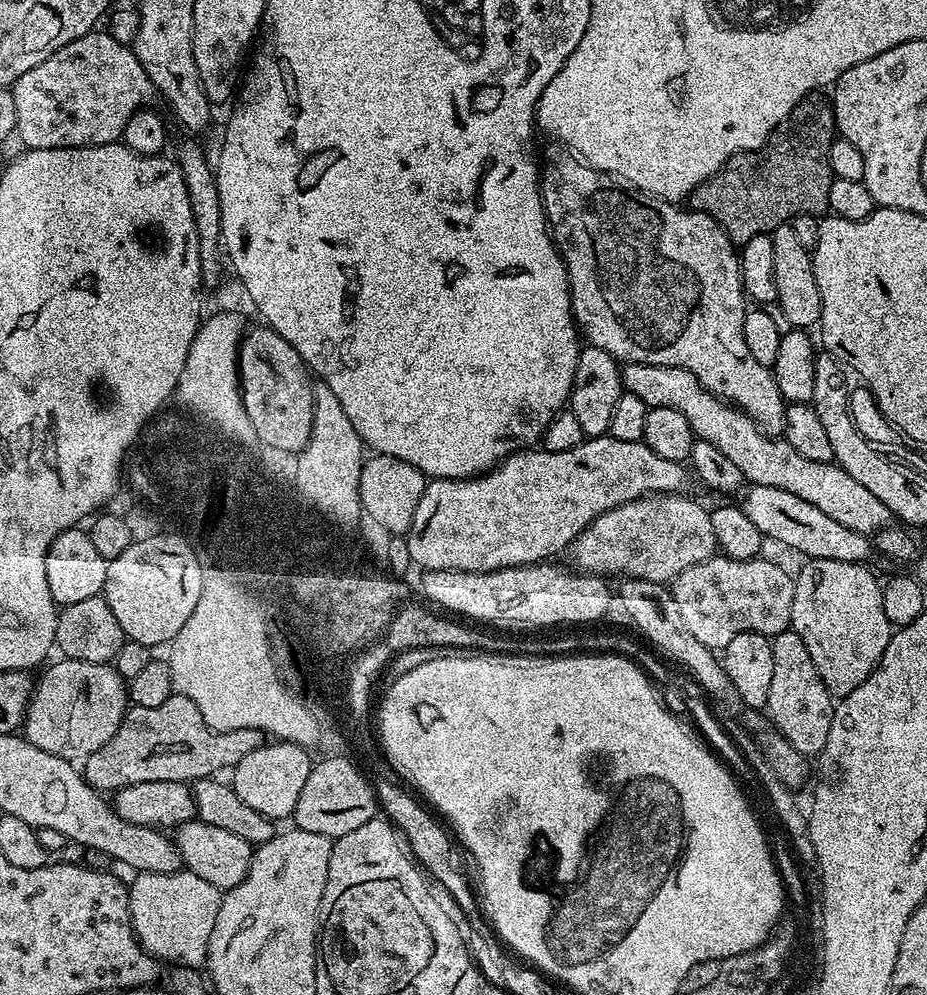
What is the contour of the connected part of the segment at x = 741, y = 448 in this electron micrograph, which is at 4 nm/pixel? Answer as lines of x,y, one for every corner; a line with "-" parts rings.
625,363
621,367
620,373
625,392
634,394
634,398
642,398
642,402
646,402
649,409
678,410
682,414
682,418
686,418
686,422
690,422
693,437
697,440
714,442
714,446
718,446
718,450
722,450
722,454
726,454
726,458
730,458
730,462
734,462
734,466
738,466
738,470
742,470
748,484
774,486
777,490
787,490
788,493
803,498
805,502
810,502
810,506
818,506
818,510
822,510
822,514
834,518
834,522
842,522
842,526
846,526
849,530
875,534
878,530
889,527
893,523
892,512
886,510
886,506
882,506
882,502
878,502
878,498
874,498
874,494
870,494
870,490
866,490
866,486
862,486
857,480
850,478
850,474
846,474
846,470
842,470
839,464
810,462
810,458
802,458
802,454
795,452
794,446
787,444
784,439
768,436
745,412
741,412
733,404
729,404
727,400
719,400
712,392
707,392
698,382
698,378
694,378
694,374
670,366
630,363

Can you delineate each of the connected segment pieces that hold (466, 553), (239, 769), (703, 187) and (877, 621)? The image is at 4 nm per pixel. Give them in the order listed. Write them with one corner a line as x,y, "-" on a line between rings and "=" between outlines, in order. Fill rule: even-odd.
610,435
594,436
585,438
578,446
574,446
570,450
562,450
561,452
532,451
536,450
513,452
511,456
501,460
491,472
486,472
483,476
469,476
466,480
429,479
424,485
422,498
418,498
418,510
414,510
414,522
410,522
406,533
412,564
415,565
415,567
420,567
420,570
427,570
429,572
433,572
434,570
493,572
494,570
502,570
503,568
517,568
523,564
548,562
556,558
556,555
558,555
563,548
565,551
565,549
571,545
572,541
578,538
578,534
582,534
582,530
586,530
586,526
590,526
590,522
594,522
594,518
606,514
606,510
614,510
616,506
622,506
626,502
637,500
643,496
680,494
685,491
685,465
679,460
662,458
660,455
654,454
654,450
650,450
642,442
622,442
618,438
614,438
=
267,744
250,750
250,754
231,769
230,783
246,806
274,822
281,822
295,813
298,794
302,794
302,786
306,786
306,778
310,778
314,760
300,744
=
819,91
809,92
804,101
782,121
768,136
768,140
758,151
740,152
732,156
709,180
703,180
694,189
690,204
697,212
712,217
724,231
733,245
743,246
750,238
761,234
770,234
778,226
789,223
793,216
823,217
828,212
830,186
834,179
828,155
832,141
837,139
836,116
832,105
824,100
=
808,560
801,566
800,573
795,573
794,579
791,631
797,632
802,642
806,642
806,650
810,650
810,658
814,658
814,666
833,697
848,696
850,690
858,690
878,666
894,631
886,618
886,610
882,610
881,581
876,581
875,574
864,564
833,560

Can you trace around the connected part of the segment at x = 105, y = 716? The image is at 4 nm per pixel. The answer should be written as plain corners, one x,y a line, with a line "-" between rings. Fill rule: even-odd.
60,658
57,664
51,664
43,669
45,672
41,674
40,680
38,676
35,681
24,715
22,736
39,750
71,762
83,762
90,754
94,754
94,750
106,746
106,742
114,738
114,730
118,730
125,712
130,707
129,689
124,677
117,674
112,664
95,664
67,658

